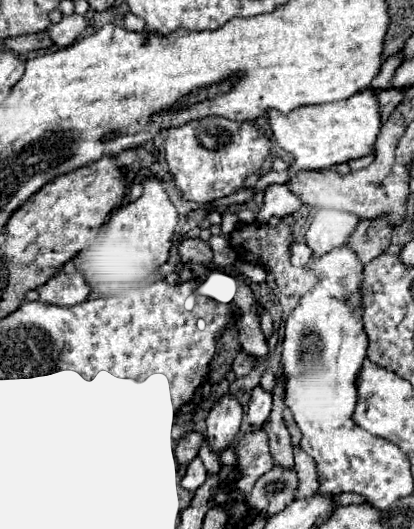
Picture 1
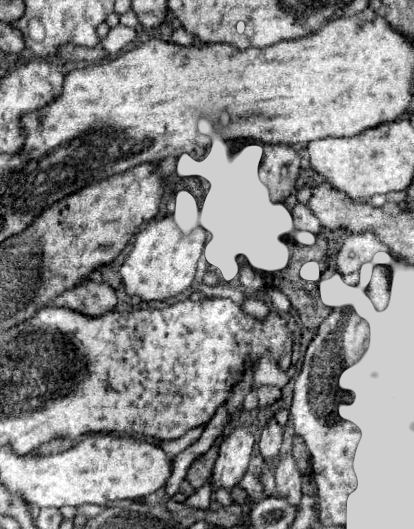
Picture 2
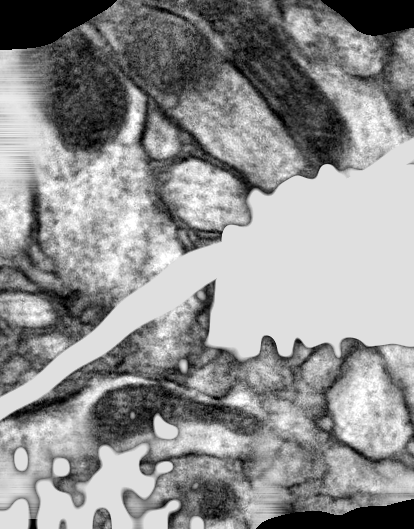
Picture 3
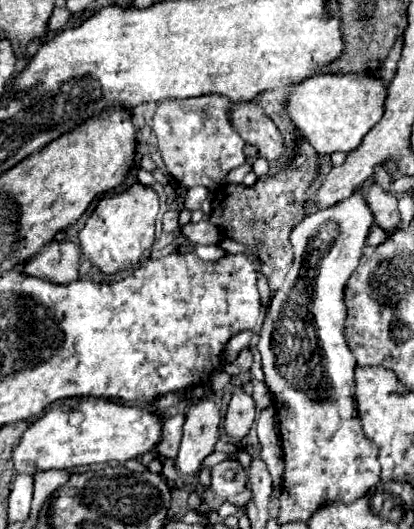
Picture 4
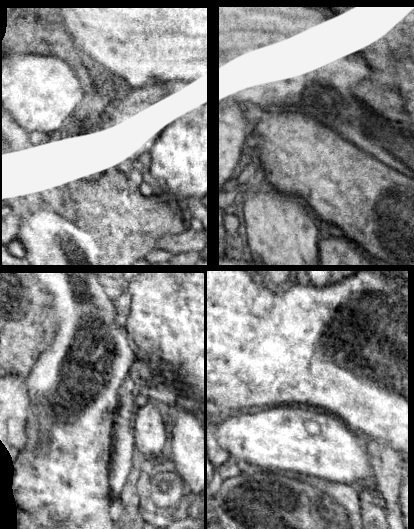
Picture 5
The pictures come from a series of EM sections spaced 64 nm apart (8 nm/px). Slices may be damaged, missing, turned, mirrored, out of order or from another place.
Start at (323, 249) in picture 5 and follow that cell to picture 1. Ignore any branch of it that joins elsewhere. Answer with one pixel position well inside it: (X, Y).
(63, 291)

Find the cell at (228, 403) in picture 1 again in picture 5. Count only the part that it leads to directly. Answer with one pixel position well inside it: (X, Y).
(189, 452)

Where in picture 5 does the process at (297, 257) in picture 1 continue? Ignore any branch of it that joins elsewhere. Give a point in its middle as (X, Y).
(62, 477)

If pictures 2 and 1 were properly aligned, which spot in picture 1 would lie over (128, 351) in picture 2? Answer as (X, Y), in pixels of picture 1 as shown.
(110, 339)

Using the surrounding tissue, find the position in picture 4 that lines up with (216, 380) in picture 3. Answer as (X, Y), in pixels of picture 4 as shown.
(274, 259)

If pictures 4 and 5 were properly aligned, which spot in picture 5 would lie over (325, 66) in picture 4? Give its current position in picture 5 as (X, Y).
(53, 46)

